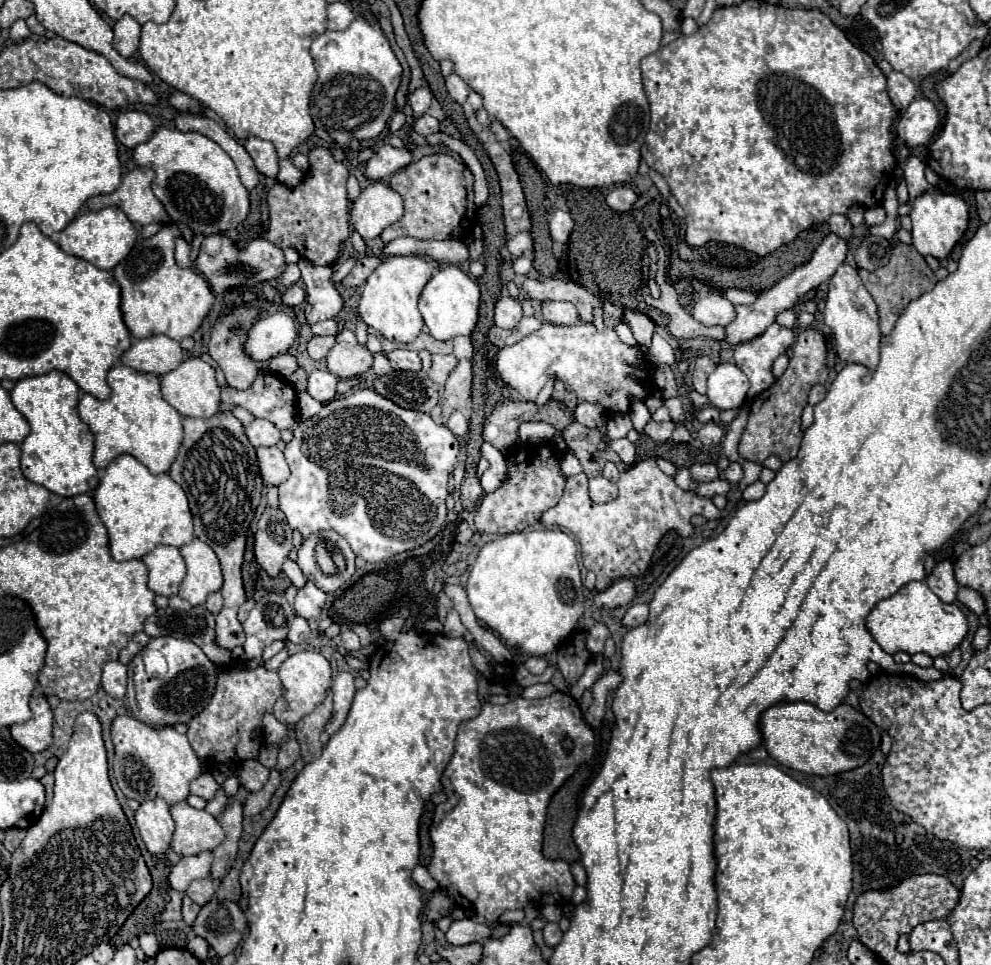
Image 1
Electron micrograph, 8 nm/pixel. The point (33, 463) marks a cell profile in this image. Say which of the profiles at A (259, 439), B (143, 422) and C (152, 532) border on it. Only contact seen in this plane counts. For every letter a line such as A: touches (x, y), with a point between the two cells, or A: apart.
A: apart
B: touches (91, 431)
C: touches (97, 484)

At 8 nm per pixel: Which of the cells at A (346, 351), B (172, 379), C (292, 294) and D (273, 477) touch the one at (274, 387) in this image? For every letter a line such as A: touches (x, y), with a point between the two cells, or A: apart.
A: apart
B: touches (220, 398)
C: apart
D: apart

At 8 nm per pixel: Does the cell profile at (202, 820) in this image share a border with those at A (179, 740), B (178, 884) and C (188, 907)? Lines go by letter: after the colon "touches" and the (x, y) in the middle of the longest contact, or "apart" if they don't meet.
A: touches (177, 802)
B: touches (197, 853)
C: apart

